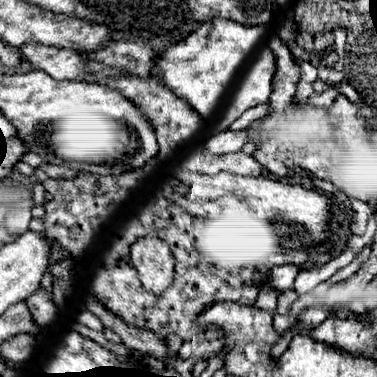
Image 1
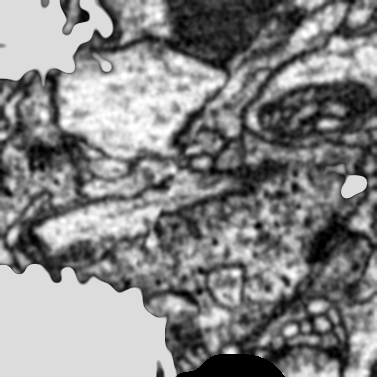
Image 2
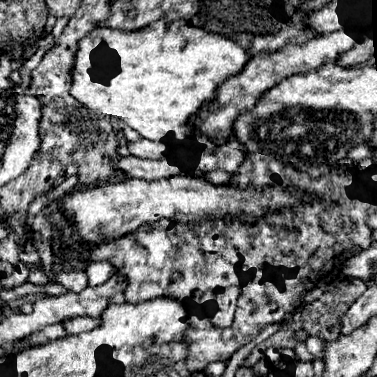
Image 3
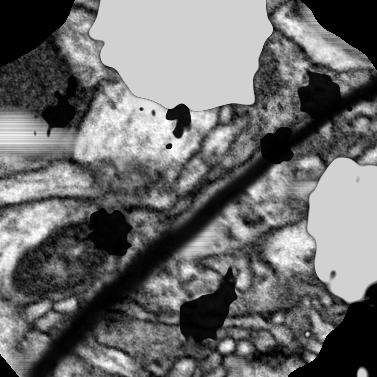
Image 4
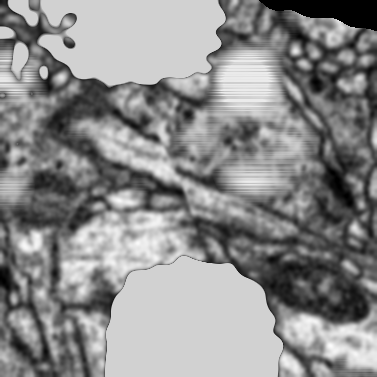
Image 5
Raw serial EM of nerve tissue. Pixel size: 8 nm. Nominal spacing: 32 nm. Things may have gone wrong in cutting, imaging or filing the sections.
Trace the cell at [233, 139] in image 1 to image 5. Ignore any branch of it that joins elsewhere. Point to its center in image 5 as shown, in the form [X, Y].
[128, 197]

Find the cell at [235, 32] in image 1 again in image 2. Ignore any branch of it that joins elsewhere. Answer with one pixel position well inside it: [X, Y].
[130, 103]

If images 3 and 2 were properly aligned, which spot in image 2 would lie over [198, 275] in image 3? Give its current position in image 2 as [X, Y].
[200, 260]

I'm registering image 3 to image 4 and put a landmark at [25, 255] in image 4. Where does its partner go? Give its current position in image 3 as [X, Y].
[338, 108]

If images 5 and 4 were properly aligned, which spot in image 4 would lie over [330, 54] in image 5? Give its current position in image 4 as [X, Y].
[222, 374]

